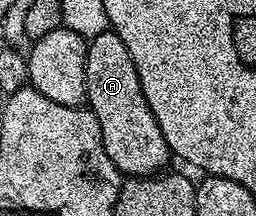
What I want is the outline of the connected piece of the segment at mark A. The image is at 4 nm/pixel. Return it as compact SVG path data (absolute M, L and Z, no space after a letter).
M108 31L87 41L85 87L86 104L101 127L105 151L120 174L128 178L150 177L162 170L169 158L169 150L161 135L161 127L157 127L157 119L141 91L137 67L133 67L129 47L121 43L121 35Z

